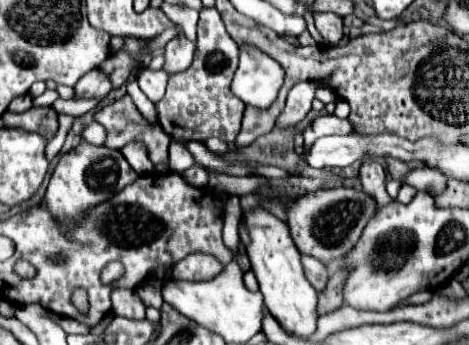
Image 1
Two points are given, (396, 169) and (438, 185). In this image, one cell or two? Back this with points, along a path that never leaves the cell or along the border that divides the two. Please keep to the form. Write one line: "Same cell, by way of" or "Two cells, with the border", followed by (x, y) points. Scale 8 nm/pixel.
Two cells, with the border (401, 181), (401, 177), (404, 177), (405, 173), (409, 172), (409, 169), (421, 167)

